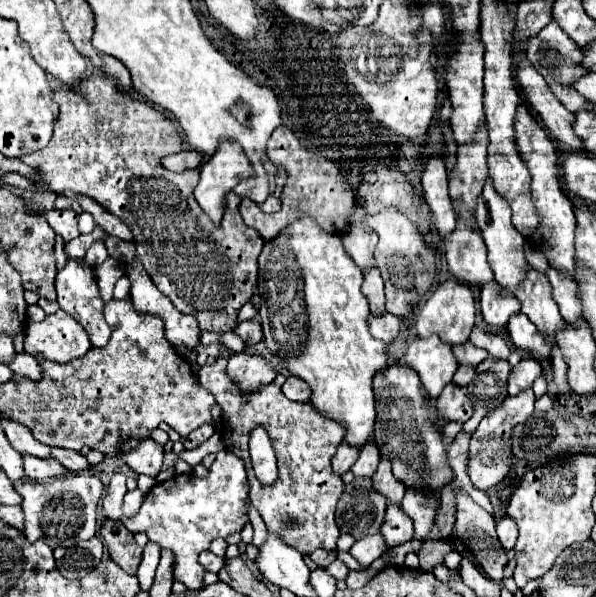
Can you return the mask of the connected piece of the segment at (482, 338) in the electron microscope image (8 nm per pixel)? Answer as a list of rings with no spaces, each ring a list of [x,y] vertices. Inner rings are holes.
[[[474,328],[472,334],[470,334],[470,342],[472,342],[474,346],[484,348],[484,350],[488,352],[488,356],[492,356],[492,358],[508,360],[508,356],[510,356],[508,344],[506,344],[500,336],[494,336],[494,334],[490,334],[490,332],[482,332],[482,330]]]

